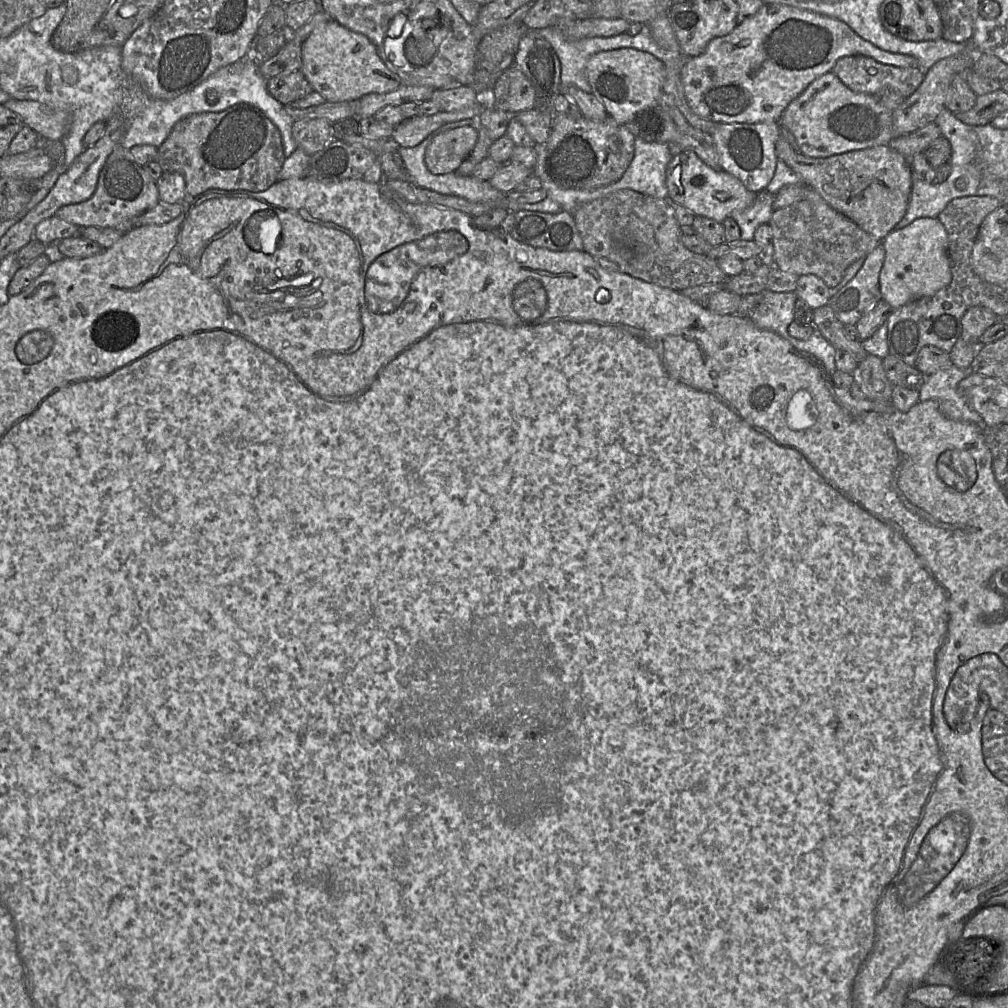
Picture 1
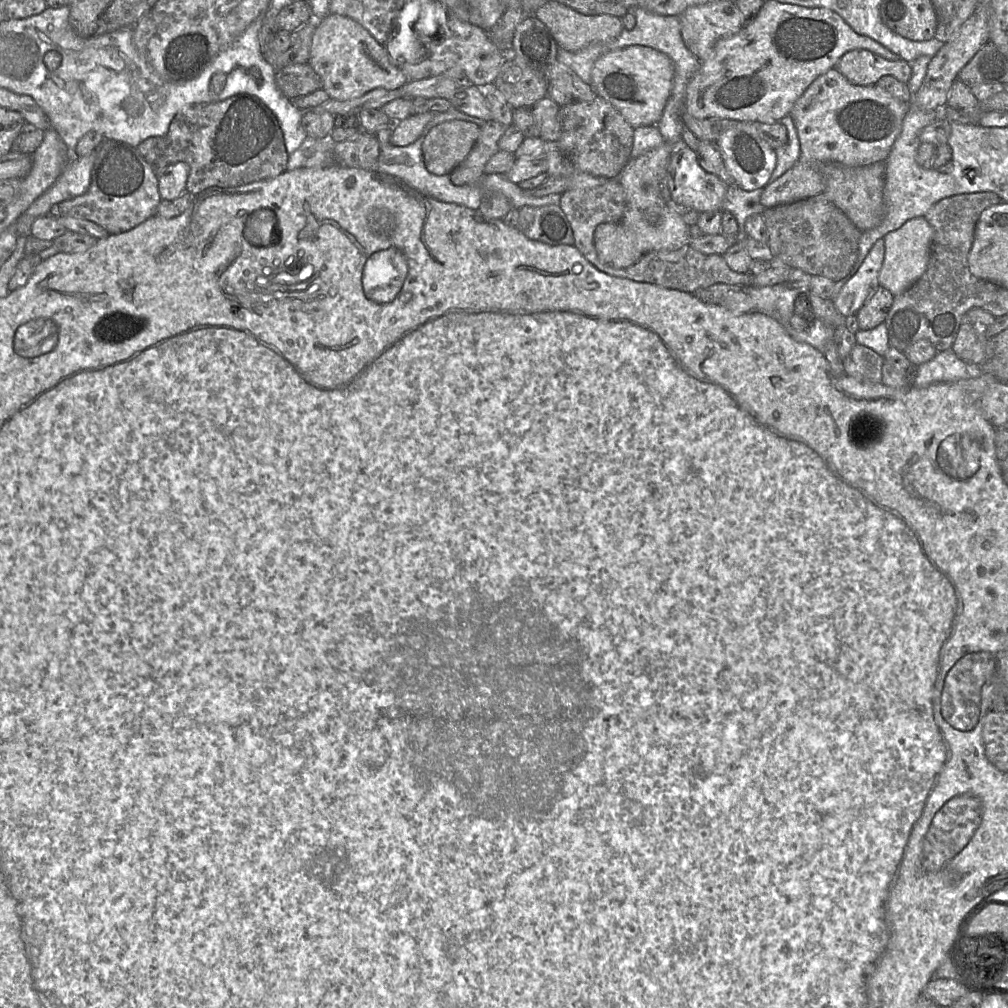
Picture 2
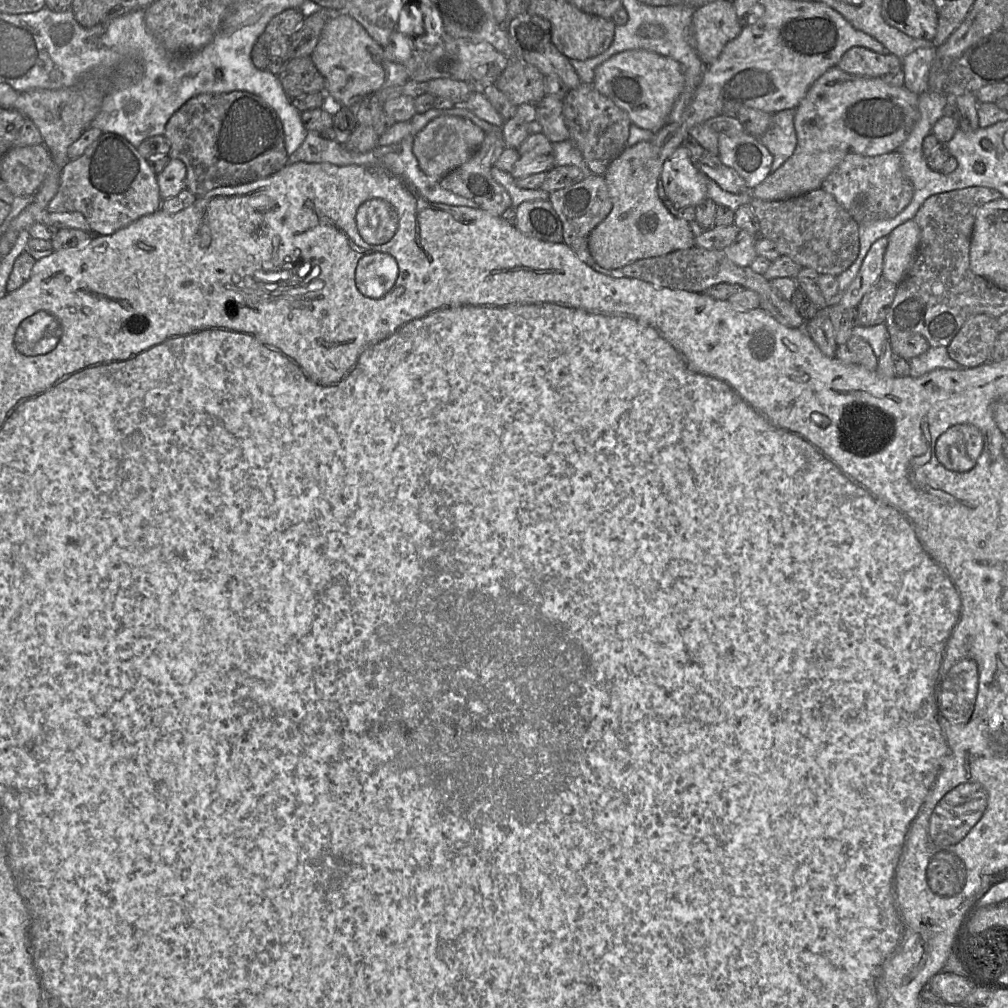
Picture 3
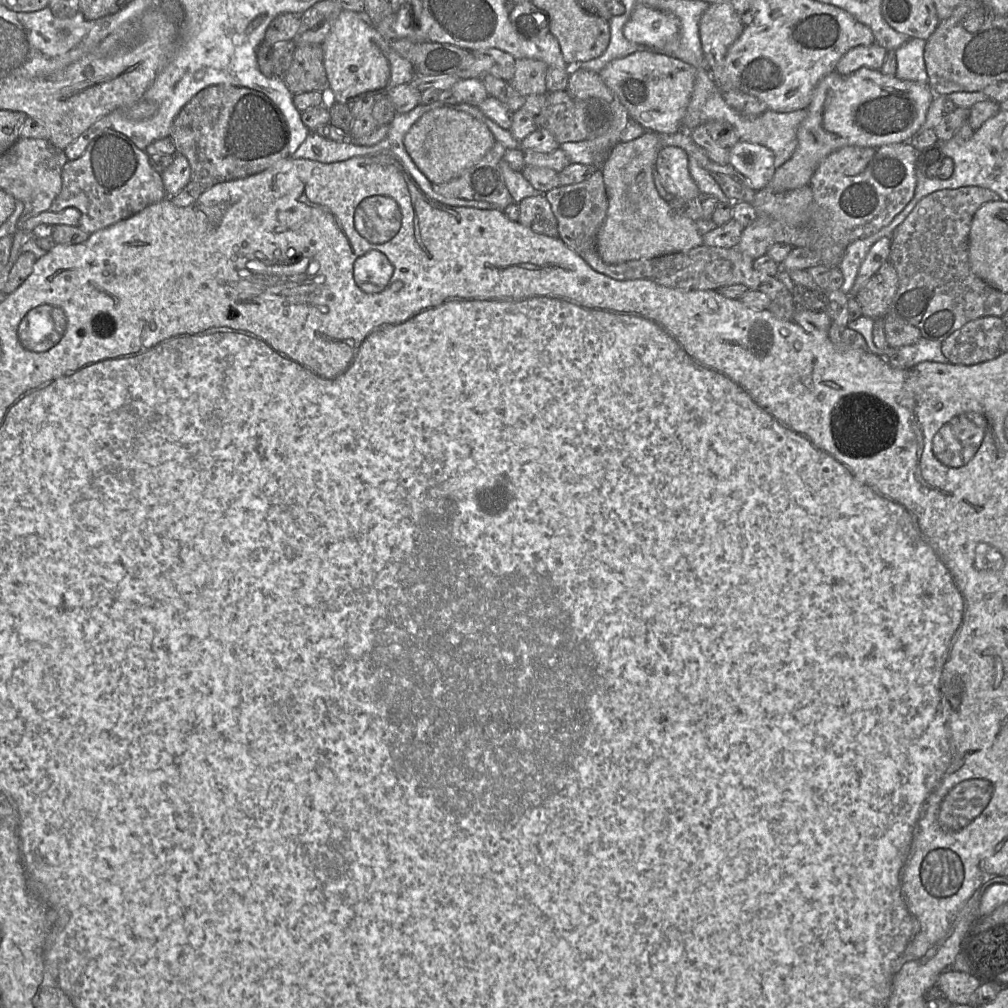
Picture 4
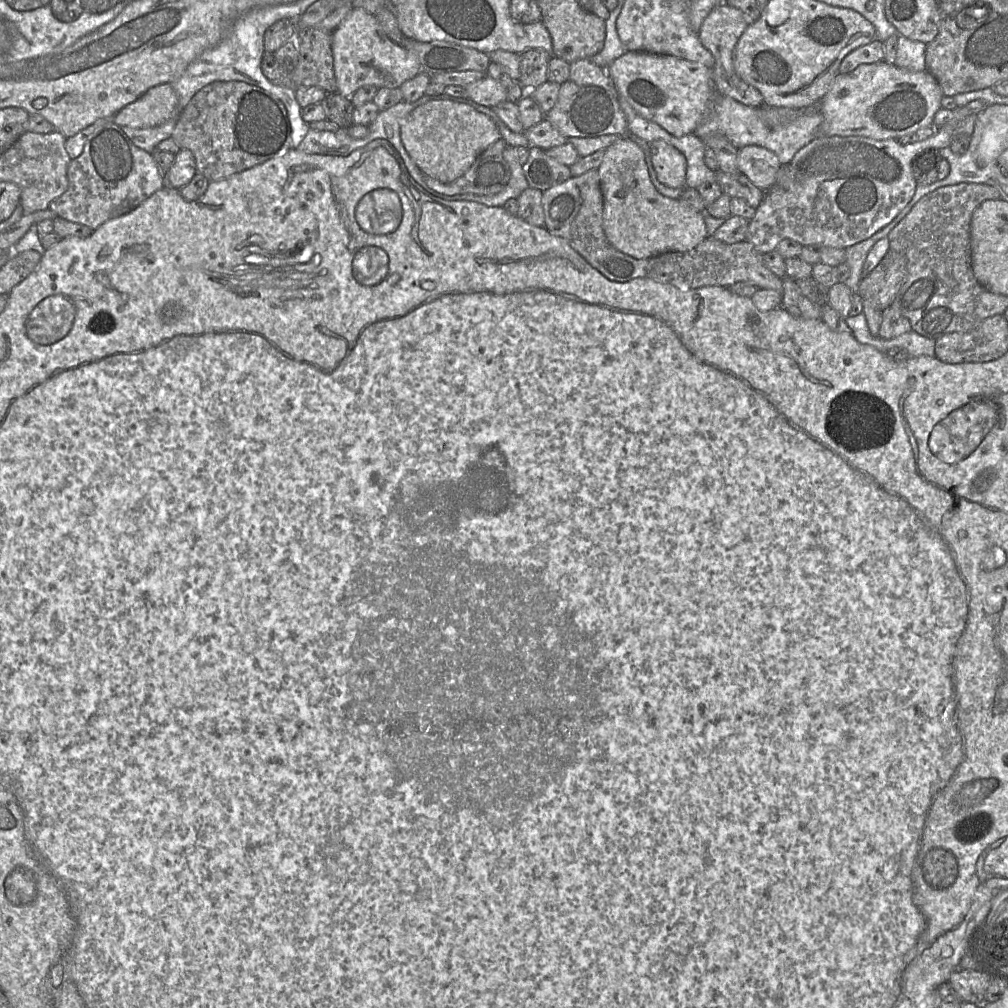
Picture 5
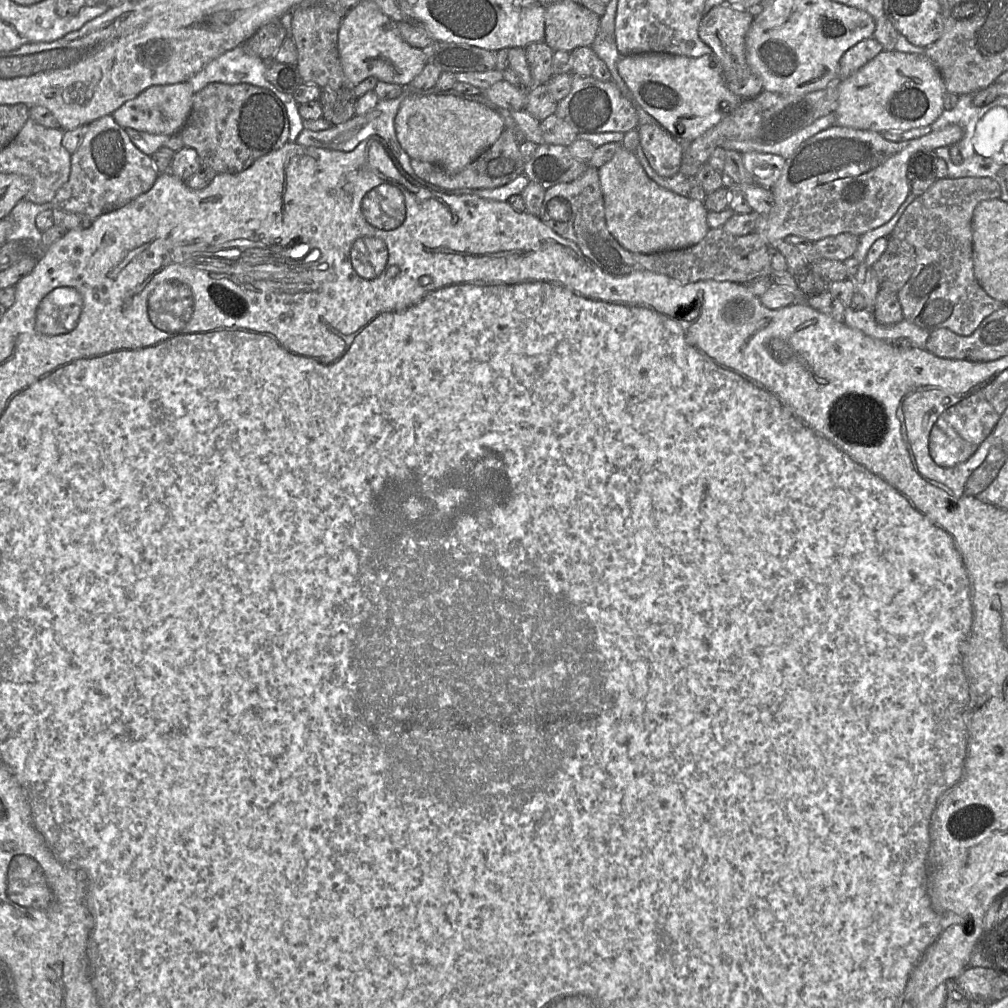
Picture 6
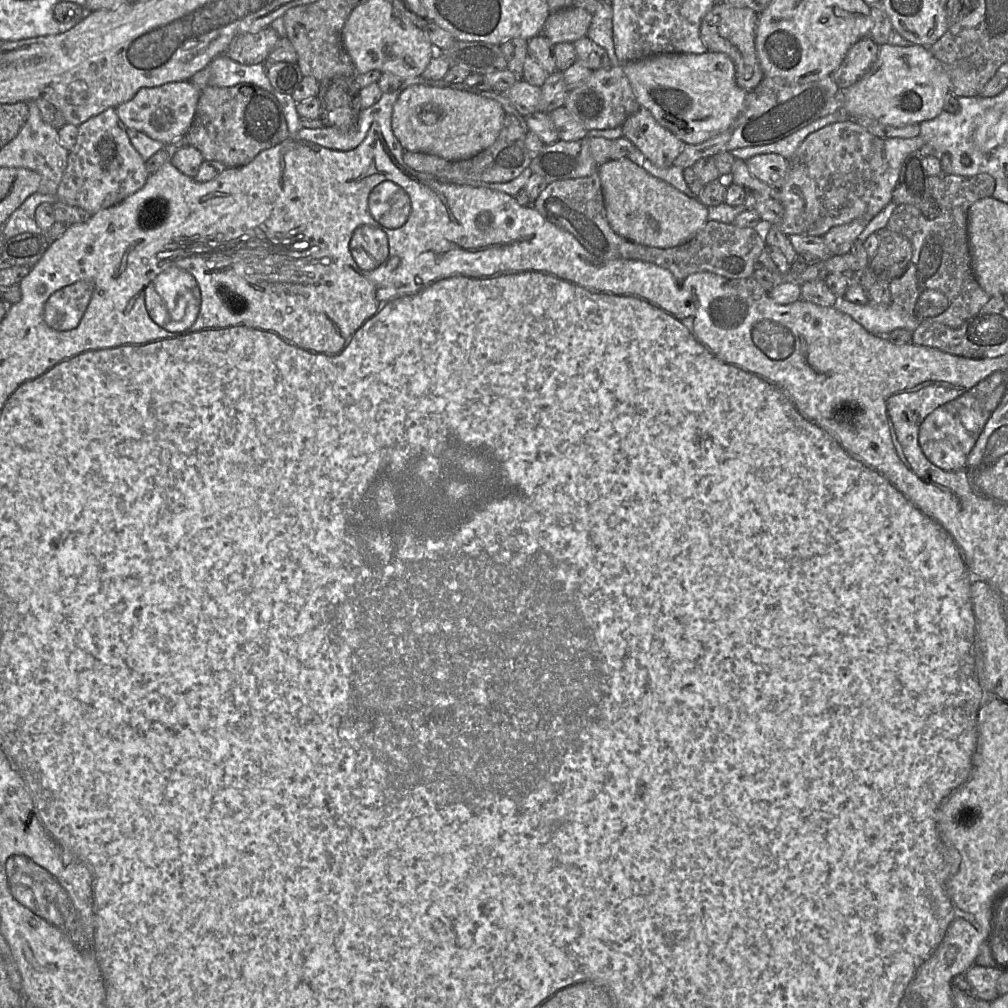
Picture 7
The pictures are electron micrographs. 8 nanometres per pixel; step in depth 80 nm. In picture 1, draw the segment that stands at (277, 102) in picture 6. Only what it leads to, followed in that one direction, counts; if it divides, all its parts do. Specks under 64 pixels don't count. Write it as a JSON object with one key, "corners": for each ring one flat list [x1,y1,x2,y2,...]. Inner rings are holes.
{"corners":[[248,103,236,104,221,112,202,112,184,117,172,128,158,148,157,162,164,172,181,173,186,182,186,197,195,198,211,190,260,192,278,181,286,159,277,126,260,110]]}

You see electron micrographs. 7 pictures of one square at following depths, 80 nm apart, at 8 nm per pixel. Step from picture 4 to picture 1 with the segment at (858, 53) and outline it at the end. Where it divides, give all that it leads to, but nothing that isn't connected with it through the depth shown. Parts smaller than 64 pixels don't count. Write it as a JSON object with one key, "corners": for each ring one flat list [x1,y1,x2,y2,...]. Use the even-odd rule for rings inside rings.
{"corners":[[863,55,840,58,831,71,853,92,876,95,881,89,890,88,904,98,911,96,925,78,924,73,918,67,897,67,882,64,871,57]]}

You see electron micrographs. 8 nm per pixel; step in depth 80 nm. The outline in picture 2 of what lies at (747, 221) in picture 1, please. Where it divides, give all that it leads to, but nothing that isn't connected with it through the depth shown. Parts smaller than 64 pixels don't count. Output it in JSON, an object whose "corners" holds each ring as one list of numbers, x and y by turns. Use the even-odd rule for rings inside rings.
{"corners":[[731,185,726,191,722,203,722,210,729,211,736,219,739,232,737,239,745,235,744,226,746,220,754,215,761,215,765,207,761,204,763,189,745,191,736,185]]}

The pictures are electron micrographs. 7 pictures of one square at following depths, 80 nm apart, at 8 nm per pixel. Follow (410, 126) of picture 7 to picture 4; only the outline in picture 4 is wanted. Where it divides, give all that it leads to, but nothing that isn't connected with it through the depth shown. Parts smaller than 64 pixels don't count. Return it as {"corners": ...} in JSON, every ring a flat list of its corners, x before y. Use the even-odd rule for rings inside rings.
{"corners":[[444,105,424,113,404,136,404,147,431,183,445,183,477,163,495,143,487,125,468,112]]}

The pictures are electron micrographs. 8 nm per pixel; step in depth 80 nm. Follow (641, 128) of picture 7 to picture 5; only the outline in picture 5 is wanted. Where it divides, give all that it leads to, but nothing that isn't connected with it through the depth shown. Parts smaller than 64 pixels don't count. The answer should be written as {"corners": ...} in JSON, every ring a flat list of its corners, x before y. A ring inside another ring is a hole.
{"corners":[[655,140,649,144,652,165,658,180,671,188,688,188,684,154,663,140]]}

